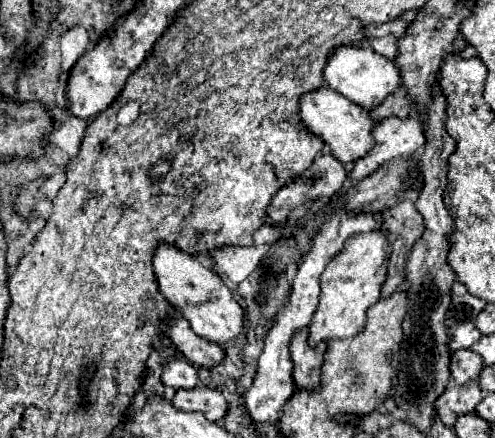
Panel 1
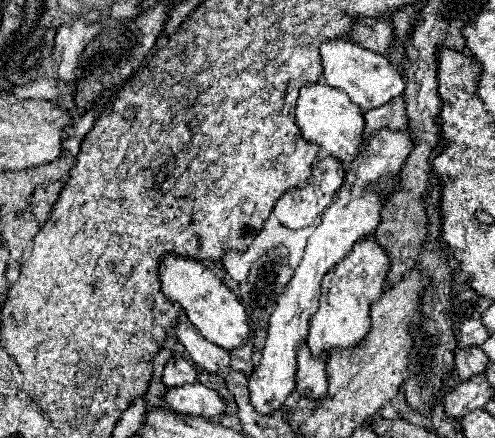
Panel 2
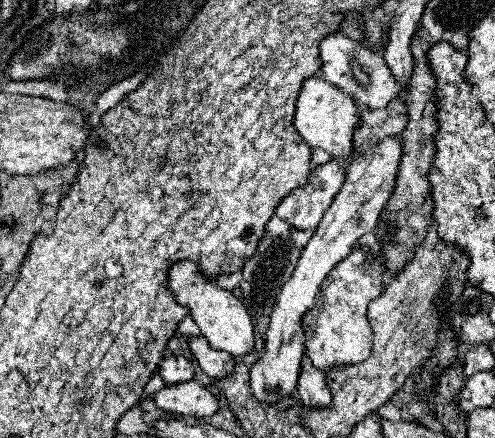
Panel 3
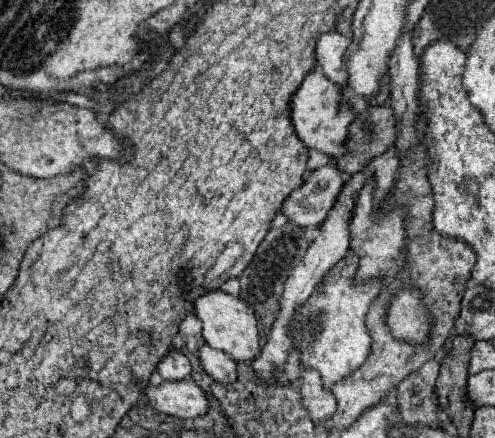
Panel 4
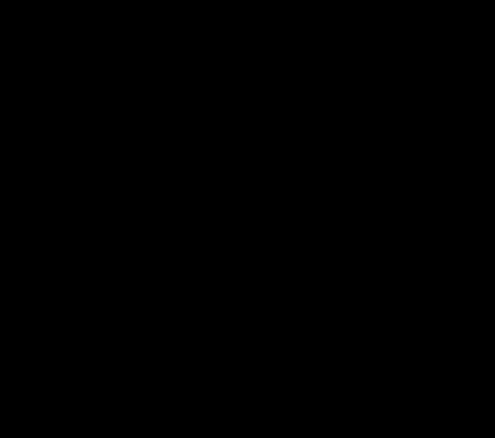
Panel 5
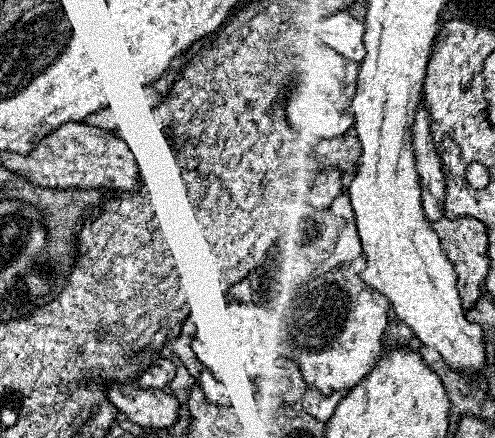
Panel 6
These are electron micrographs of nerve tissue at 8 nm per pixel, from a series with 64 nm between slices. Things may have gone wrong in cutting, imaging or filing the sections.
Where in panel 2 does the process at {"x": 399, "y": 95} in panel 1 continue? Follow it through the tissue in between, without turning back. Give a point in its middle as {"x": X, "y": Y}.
{"x": 392, "y": 118}

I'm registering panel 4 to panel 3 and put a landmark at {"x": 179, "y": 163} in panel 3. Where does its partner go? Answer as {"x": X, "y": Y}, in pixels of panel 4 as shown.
{"x": 179, "y": 163}

